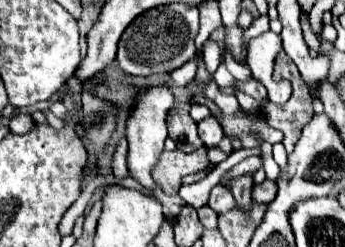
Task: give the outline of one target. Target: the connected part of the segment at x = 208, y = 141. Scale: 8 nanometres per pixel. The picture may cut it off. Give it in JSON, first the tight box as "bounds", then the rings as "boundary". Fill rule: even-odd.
{"bounds":[199,115,225,147],"boundary":[[[209,115],[207,119],[199,121],[199,137],[205,143],[205,147],[217,147],[219,141],[225,137],[223,127],[219,125],[217,119],[213,119],[213,115]]]}

